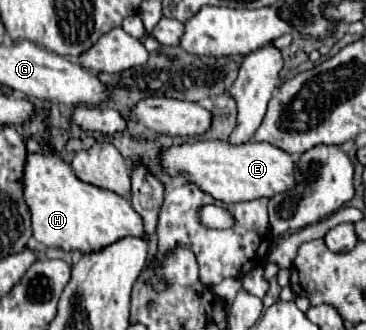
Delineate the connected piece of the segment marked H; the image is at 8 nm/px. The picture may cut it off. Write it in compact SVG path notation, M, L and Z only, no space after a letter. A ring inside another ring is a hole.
M29 153L23 171L25 199L31 209L33 237L63 251L97 253L123 237L145 237L143 219L121 195L79 181L59 155Z

